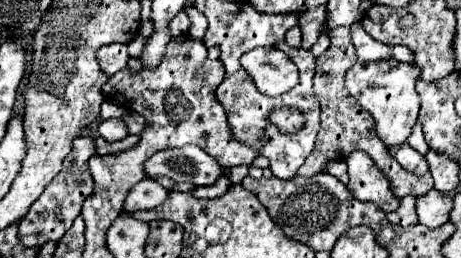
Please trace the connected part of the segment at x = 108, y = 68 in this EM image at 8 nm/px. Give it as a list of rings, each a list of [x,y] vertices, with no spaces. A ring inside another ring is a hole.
[[[108,44],[108,46],[102,46],[96,52],[96,60],[108,76],[114,76],[122,68],[126,68],[128,58],[130,56],[128,56],[128,50],[126,50],[126,44]]]

